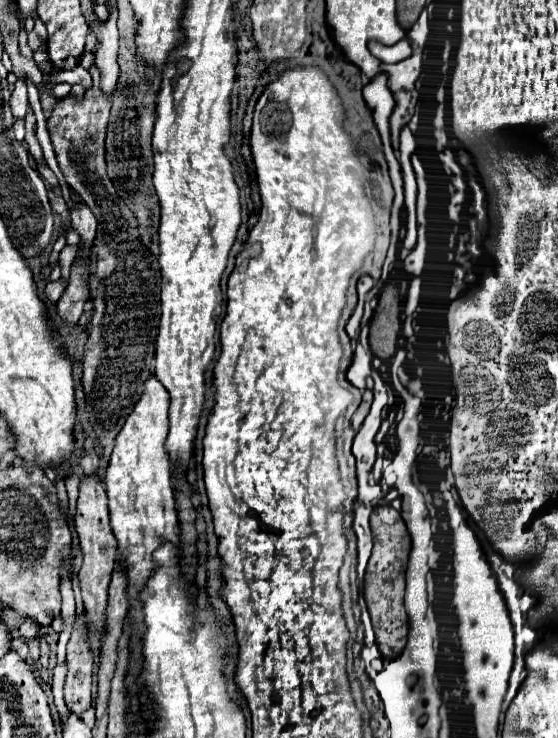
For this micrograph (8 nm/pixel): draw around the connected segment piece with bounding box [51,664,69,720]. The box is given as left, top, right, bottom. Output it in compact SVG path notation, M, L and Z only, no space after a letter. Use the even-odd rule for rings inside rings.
M57 664L55 670L53 670L53 686L51 686L51 688L53 688L55 706L62 720L64 720L69 713L63 696L65 676L67 676L67 664Z

